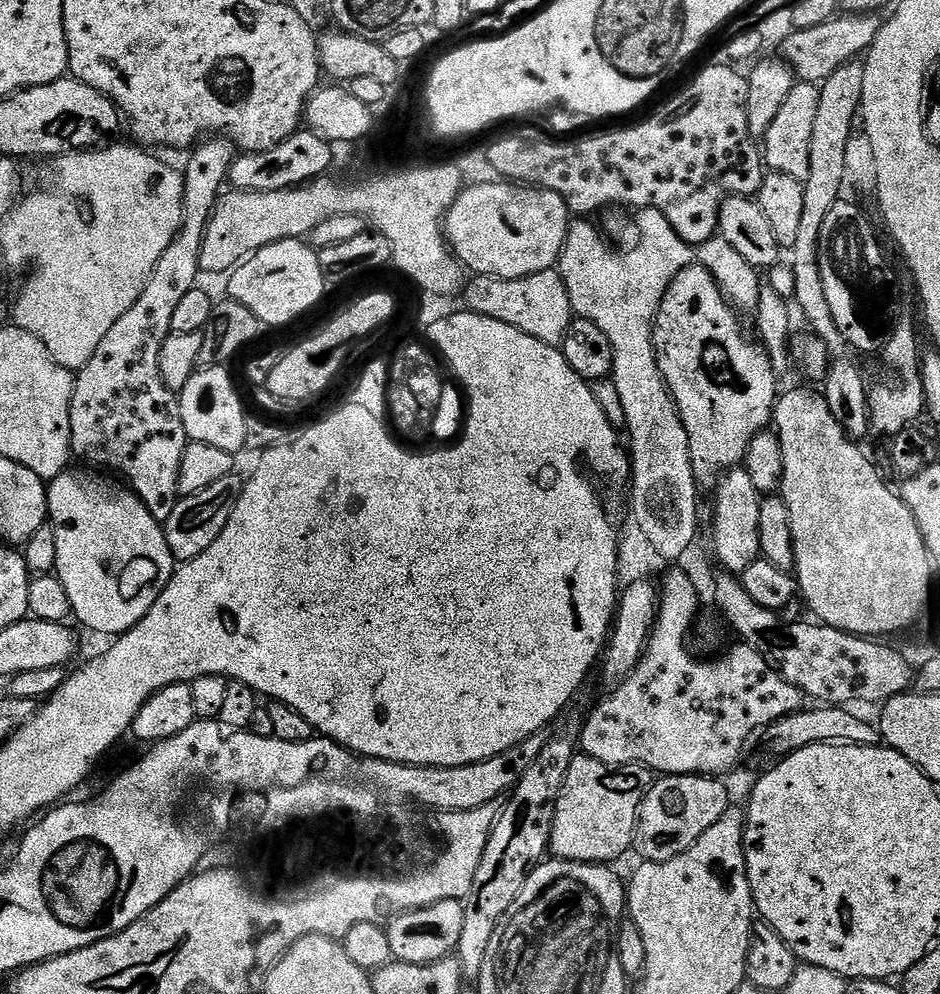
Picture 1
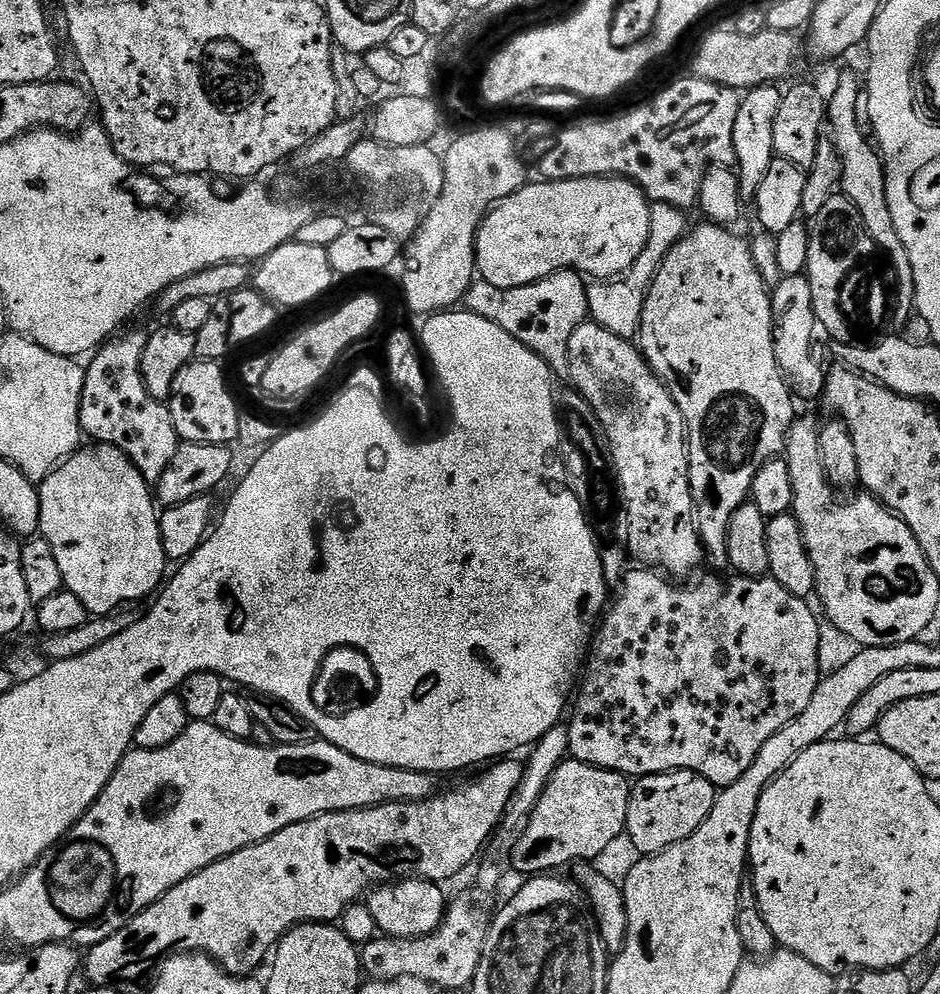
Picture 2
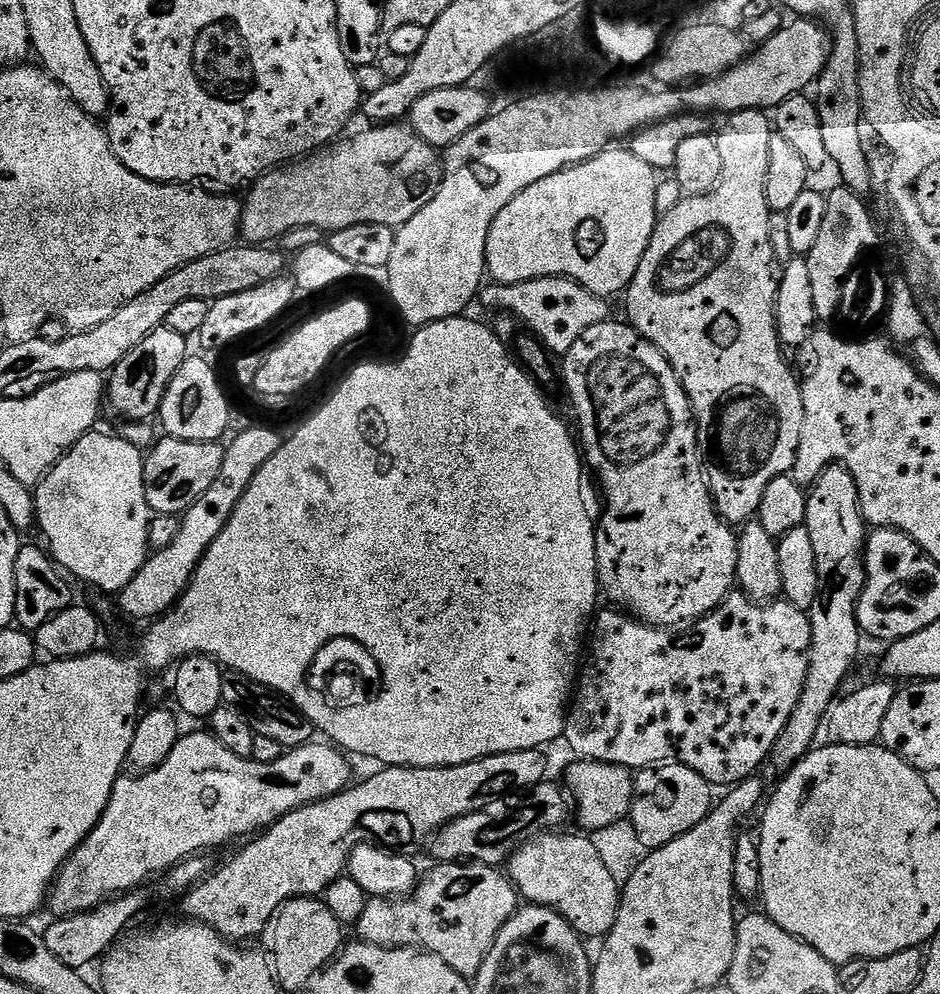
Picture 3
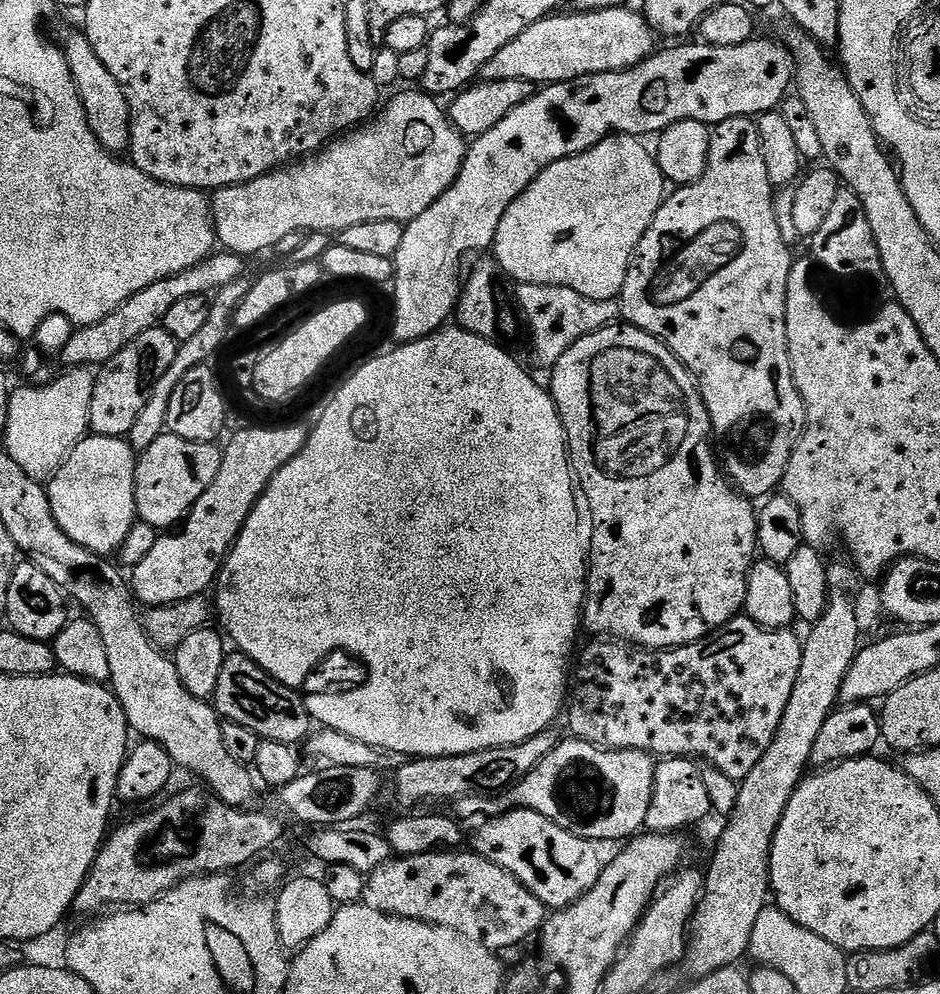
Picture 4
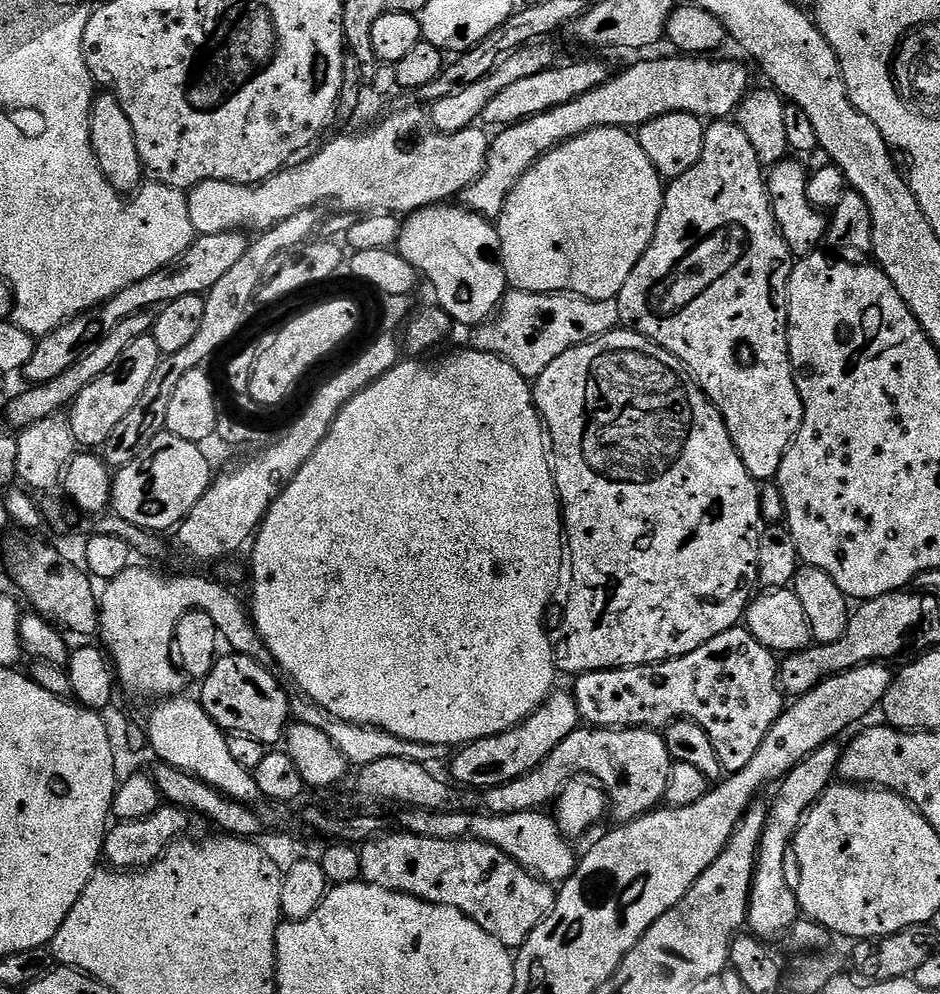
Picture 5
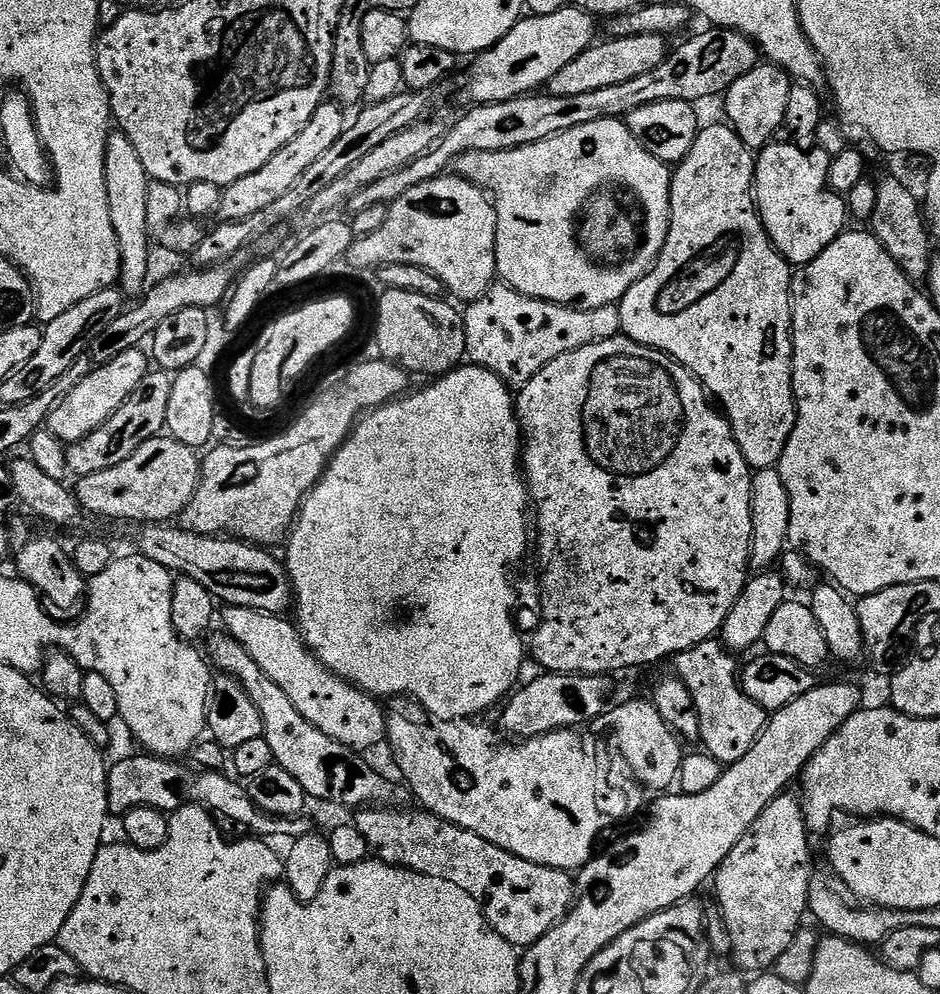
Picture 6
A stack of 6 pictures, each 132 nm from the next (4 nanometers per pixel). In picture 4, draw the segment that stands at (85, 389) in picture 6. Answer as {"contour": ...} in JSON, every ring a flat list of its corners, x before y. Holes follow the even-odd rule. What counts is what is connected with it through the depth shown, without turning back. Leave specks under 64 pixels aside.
{"contour":[[163,326,151,328,146,330,146,334,138,334,138,338,134,338,126,350,103,365,96,376,94,398,90,402,89,429,98,436,127,437,142,410,146,410,146,402,150,402,154,382,158,382,158,378,170,370,177,347,178,342]]}

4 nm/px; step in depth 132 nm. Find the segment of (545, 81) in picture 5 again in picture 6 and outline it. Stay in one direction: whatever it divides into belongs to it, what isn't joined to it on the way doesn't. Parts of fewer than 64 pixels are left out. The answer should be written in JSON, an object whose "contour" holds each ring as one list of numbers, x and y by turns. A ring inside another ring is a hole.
{"contour":[[638,34,637,36,618,36,615,38,605,39,605,44,601,42,593,43,592,47,587,48,574,62,568,63,546,86,546,92,549,96,558,98,571,98,578,94,587,94,594,90,602,90,606,86,622,86,622,82,630,82,630,78,638,78,642,74,650,74,654,66,658,66,668,55,670,48,663,36,651,36,650,34]]}

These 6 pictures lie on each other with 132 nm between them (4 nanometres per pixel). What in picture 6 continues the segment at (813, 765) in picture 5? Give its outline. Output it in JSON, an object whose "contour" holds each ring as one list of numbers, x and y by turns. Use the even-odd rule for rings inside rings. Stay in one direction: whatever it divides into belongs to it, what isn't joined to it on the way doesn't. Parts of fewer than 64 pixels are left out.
{"contour":[[788,795,775,796,770,806,766,806,766,810,762,810,762,814,754,818,750,830,746,830,746,834,742,834,734,850,726,854,714,877,717,900,715,903,725,920,732,943,730,960,737,964,737,969,745,968,740,970,748,974,763,973,778,962,778,958,785,953,786,946,805,923,804,916,806,917,808,912,810,881,814,876,812,852,808,849,810,833,804,825,804,805,801,797]]}

